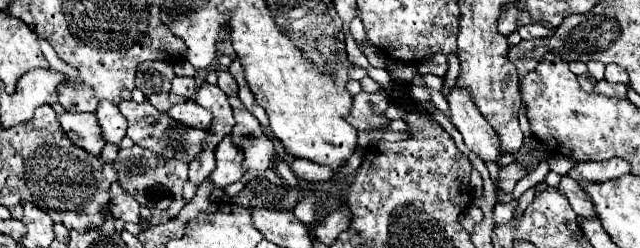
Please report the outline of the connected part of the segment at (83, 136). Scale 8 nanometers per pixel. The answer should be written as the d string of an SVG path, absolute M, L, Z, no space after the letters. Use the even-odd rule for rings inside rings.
M62 113L58 115L64 133L82 149L86 149L92 155L100 155L102 147L106 145L102 137L102 127L98 125L98 119L94 113Z

